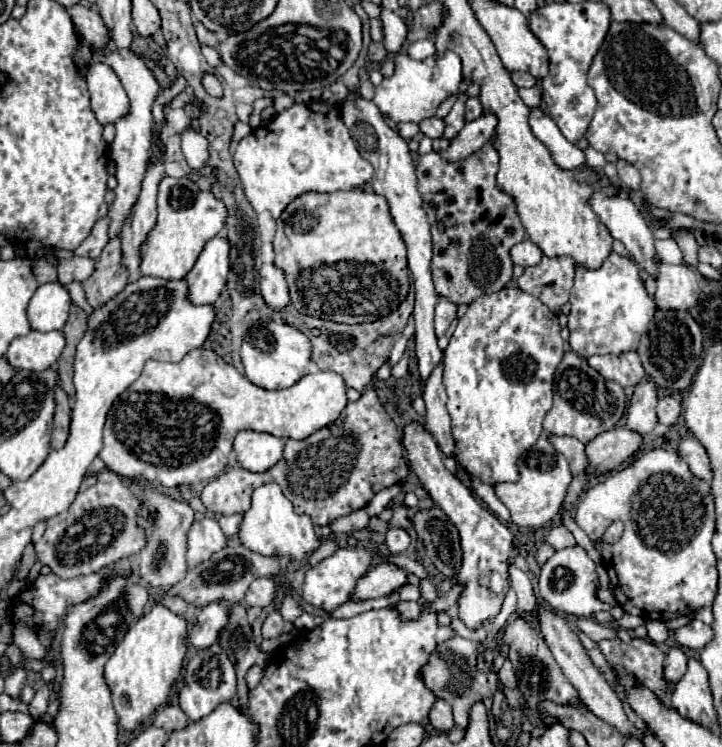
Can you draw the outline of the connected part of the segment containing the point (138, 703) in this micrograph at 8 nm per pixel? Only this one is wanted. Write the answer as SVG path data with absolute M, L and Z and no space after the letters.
M156 604L128 630L124 640L116 646L114 654L106 662L104 678L112 692L120 728L134 730L140 722L150 718L158 706L166 702L170 688L182 670L182 660L188 644L186 634L186 620L170 612L164 604Z

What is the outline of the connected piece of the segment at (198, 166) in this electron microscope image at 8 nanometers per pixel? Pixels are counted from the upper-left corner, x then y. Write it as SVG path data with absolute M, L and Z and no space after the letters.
M184 128L180 132L180 146L182 154L192 170L202 170L208 162L208 140L194 128Z

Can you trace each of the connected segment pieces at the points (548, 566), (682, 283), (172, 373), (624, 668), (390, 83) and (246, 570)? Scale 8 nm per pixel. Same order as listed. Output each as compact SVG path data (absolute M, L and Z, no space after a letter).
M570 546L564 550L558 550L540 570L540 596L556 610L574 614L574 616L592 616L596 612L608 611L617 620L620 619L624 610L620 606L610 606L600 602L596 598L598 592L598 574L596 564L588 556L588 552L582 546Z
M660 264L656 306L660 310L690 310L700 296L700 276L688 264Z
M198 348L176 364L146 362L140 378L112 404L104 426L104 446L98 456L108 470L120 476L160 482L166 488L190 486L224 472L232 442L240 430L304 440L330 426L346 404L346 384L336 372L306 374L292 388L270 392L248 382L214 350Z
M614 638L600 640L598 646L610 662L610 666L614 666L618 672L632 672L638 678L638 682L646 684L662 700L666 698L670 690L662 674L666 654L656 644L642 638L632 638L632 642L626 644L620 638Z
M398 52L394 56L394 74L390 78L384 78L382 84L376 88L374 104L380 108L380 112L388 118L392 118L396 124L400 122L414 122L420 124L422 120L436 114L438 106L454 96L458 92L458 86L462 82L462 64L456 52L436 52L424 60L414 60L406 52Z
M228 544L224 550L214 554L210 560L190 568L186 572L184 580L174 584L166 594L170 594L170 596L178 594L188 604L194 604L194 606L200 606L200 608L210 604L210 602L214 602L214 600L228 600L232 604L238 604L246 596L246 590L252 584L252 580L260 578L260 576L274 576L274 574L278 574L280 562L282 562L280 558L260 556L260 554L244 548L242 544Z

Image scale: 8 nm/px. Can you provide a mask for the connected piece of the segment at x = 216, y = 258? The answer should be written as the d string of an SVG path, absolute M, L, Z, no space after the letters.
M214 236L206 242L194 268L184 278L190 286L190 302L214 304L220 290L226 286L230 270L230 242L224 236Z

